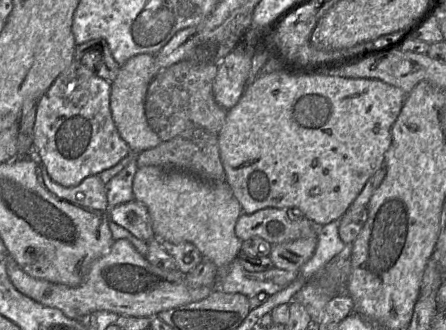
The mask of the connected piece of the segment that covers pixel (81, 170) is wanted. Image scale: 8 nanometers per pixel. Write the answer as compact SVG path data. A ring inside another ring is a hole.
M73 60L40 97L34 123L34 142L51 179L65 187L99 175L130 154L110 108L111 83Z

